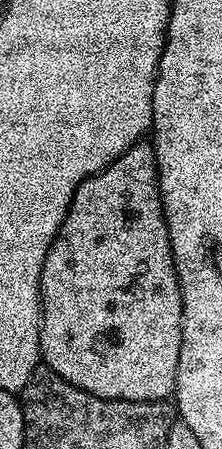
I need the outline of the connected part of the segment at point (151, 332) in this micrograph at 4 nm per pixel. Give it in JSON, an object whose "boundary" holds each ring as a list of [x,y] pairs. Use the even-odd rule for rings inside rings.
{"boundary":[[[151,141],[135,142],[118,160],[114,160],[100,174],[91,174],[74,192],[70,208],[56,238],[46,252],[40,273],[40,356],[43,365],[50,367],[62,380],[82,388],[99,398],[127,402],[158,402],[173,397],[176,389],[178,356],[182,352],[182,292],[176,275],[176,265],[170,244],[170,232],[164,219],[164,205],[160,199],[160,177],[156,167],[156,150]]]}

